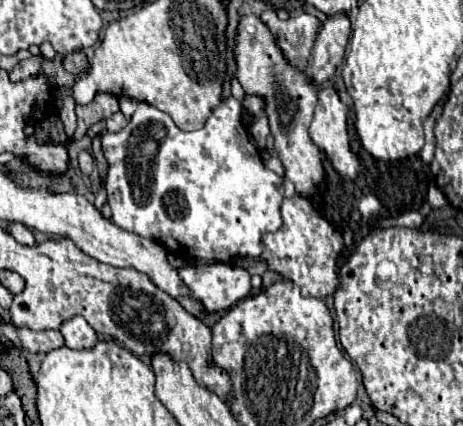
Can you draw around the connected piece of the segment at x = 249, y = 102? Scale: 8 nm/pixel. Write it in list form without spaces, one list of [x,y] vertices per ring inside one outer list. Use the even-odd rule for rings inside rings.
[[[247,95],[245,101],[243,101],[243,105],[245,105],[245,109],[247,109],[249,113],[253,113],[255,117],[259,117],[259,115],[263,113],[263,101],[261,101],[259,97],[251,97],[251,95]]]

